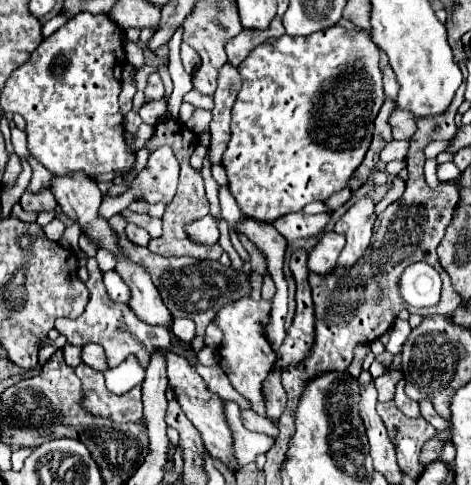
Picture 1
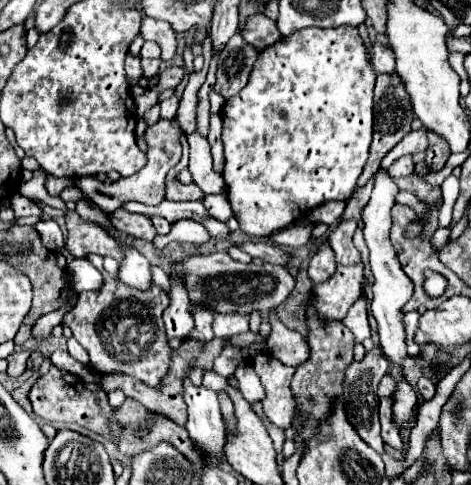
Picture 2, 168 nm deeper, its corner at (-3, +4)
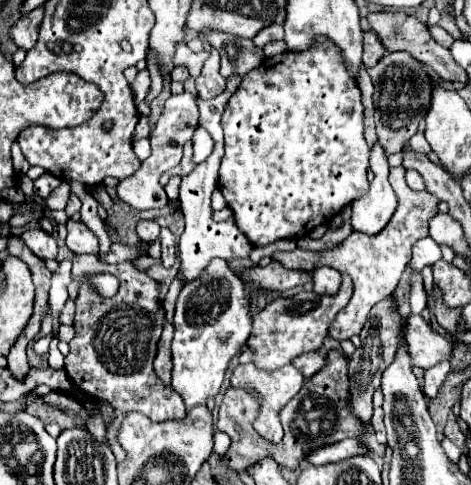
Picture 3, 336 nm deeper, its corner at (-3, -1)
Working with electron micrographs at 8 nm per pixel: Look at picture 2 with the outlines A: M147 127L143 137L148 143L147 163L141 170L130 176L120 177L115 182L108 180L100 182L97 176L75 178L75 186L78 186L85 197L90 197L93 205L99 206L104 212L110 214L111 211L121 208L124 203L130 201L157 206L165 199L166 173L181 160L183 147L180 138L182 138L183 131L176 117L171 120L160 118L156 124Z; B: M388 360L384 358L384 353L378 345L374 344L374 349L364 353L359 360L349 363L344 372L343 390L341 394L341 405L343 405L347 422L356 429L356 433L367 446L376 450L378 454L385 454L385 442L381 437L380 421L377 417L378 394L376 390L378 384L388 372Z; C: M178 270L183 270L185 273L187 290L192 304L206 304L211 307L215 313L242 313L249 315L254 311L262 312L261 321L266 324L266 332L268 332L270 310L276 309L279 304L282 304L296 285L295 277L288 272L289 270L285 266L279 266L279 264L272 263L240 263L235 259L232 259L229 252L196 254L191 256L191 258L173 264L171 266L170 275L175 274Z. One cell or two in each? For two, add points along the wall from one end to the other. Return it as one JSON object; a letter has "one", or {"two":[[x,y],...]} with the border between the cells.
{"A":"one","B":"one","C":"one"}

